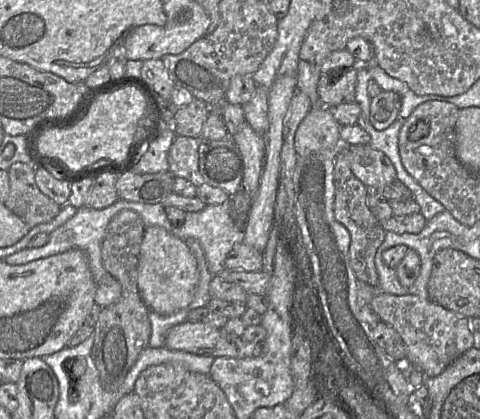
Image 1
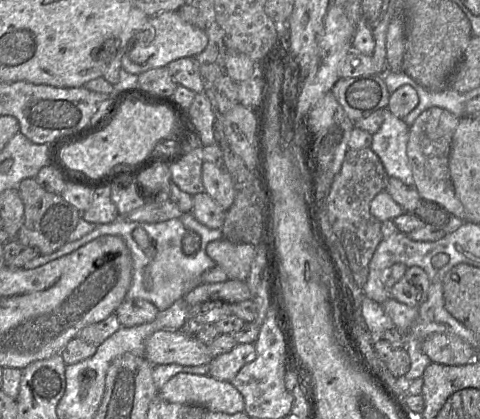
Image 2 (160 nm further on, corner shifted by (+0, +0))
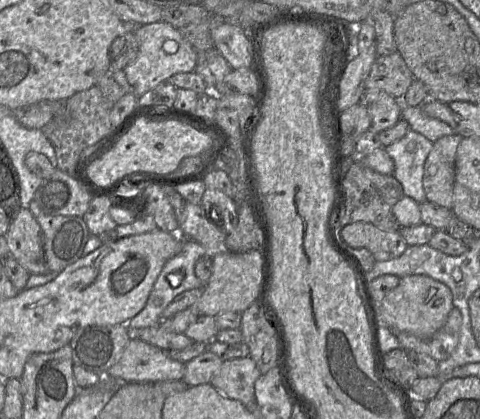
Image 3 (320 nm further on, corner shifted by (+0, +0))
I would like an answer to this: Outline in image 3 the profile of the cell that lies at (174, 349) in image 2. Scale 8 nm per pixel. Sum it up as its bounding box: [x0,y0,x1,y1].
[107,339,185,383]

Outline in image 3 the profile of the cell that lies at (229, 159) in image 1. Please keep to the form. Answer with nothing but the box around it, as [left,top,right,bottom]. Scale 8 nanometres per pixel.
[201,188,237,235]

